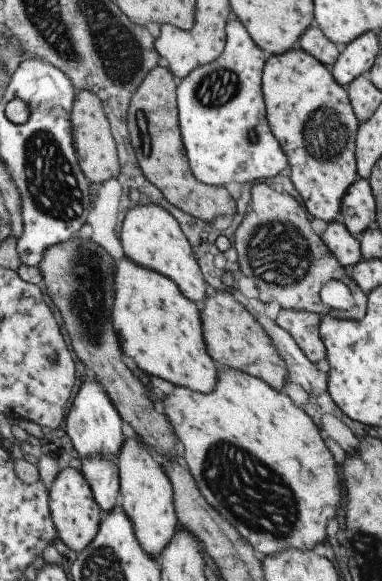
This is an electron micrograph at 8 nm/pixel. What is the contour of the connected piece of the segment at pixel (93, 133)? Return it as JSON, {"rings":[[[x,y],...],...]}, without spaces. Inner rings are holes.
{"rings":[[[79,91],[72,109],[71,123],[73,126],[73,143],[82,172],[90,183],[103,183],[118,178],[121,164],[117,151],[117,144],[103,104],[93,92]]]}

